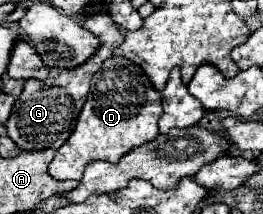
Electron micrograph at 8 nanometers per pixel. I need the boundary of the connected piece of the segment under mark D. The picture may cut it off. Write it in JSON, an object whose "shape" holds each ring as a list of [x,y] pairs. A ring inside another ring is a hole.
{"shape":[[[110,56],[94,74],[90,96],[80,112],[78,124],[66,144],[56,150],[48,166],[50,176],[56,180],[82,180],[86,164],[94,160],[118,162],[128,150],[154,140],[158,136],[158,118],[162,114],[160,92],[152,86],[146,72],[128,58]]]}

